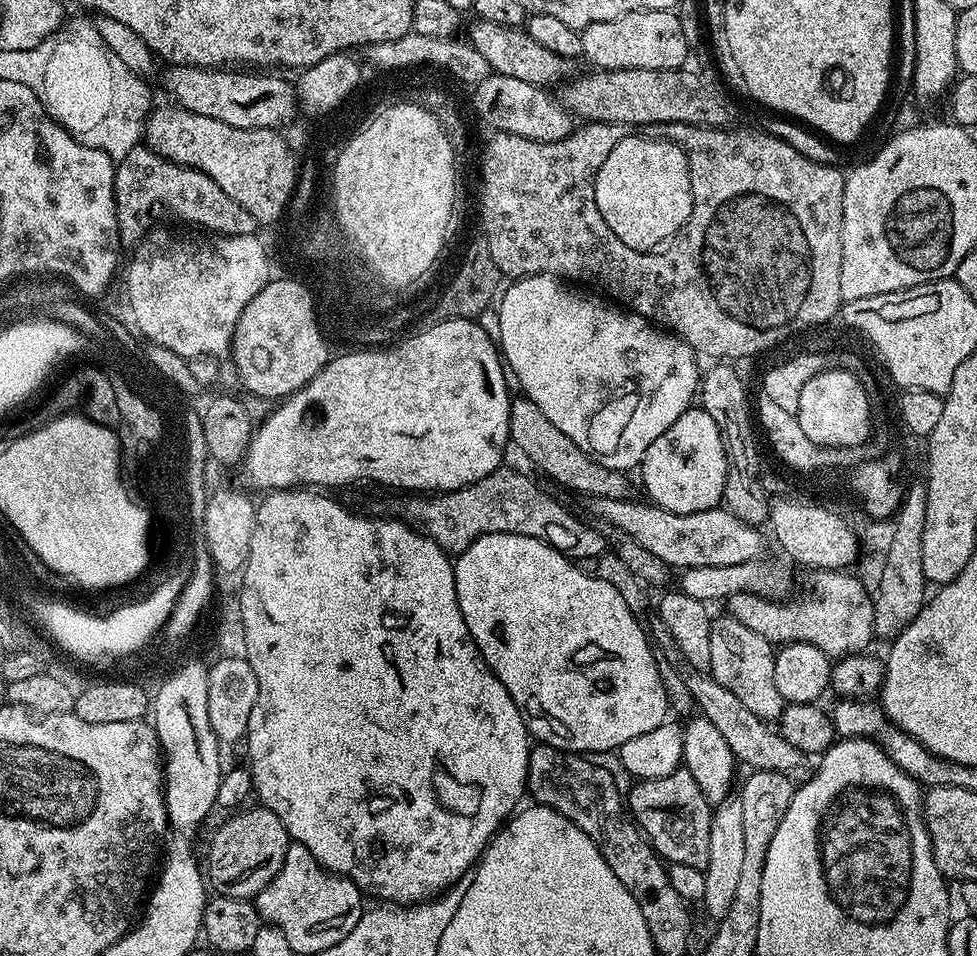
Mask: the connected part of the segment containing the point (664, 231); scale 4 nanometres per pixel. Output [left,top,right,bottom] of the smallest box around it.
[595,134,693,252]

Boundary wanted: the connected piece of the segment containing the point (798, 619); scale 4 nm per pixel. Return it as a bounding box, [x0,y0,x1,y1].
[726,570,874,658]

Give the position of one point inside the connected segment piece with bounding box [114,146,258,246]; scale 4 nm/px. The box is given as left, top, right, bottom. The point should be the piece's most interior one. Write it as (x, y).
(146, 185)

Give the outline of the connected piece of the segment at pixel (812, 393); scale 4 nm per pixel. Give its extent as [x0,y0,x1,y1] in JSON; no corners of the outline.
[795,368,874,449]

